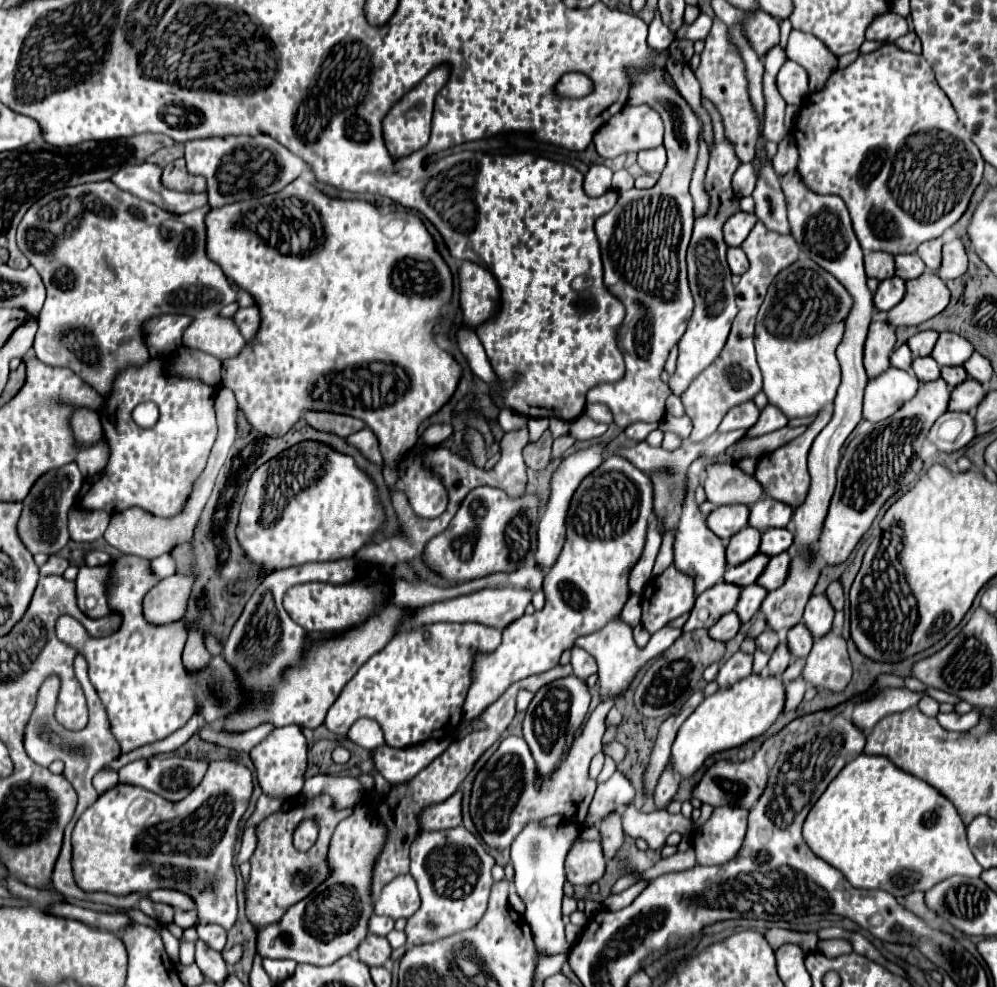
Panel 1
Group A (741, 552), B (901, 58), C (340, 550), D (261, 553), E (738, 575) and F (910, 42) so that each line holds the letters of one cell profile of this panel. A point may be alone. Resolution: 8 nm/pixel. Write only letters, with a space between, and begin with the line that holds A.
A
B
C D
E
F

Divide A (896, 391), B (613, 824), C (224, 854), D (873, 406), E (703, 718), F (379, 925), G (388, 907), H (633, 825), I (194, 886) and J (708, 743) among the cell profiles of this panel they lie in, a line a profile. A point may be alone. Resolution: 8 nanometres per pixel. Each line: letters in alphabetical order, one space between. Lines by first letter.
A D
B
C I
E J
F
G
H

